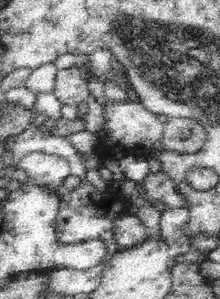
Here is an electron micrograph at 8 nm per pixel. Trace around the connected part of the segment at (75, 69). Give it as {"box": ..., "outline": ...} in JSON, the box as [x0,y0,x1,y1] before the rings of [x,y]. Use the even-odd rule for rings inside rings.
{"box":[54,63,119,107],"outline":[[[111,63],[109,67],[100,74],[93,73],[91,66],[73,64],[71,67],[57,71],[55,77],[54,95],[61,100],[63,105],[73,105],[78,107],[85,104],[91,97],[89,83],[97,81],[99,85],[107,85],[109,81],[117,81],[119,75],[115,71],[115,65]]]}

